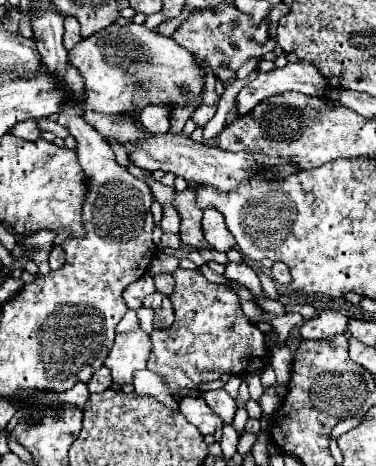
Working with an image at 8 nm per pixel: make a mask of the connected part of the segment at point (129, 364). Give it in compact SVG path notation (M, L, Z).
M143 330L119 334L115 346L105 358L105 366L111 370L115 384L131 384L135 372L147 366L151 352L151 340Z

